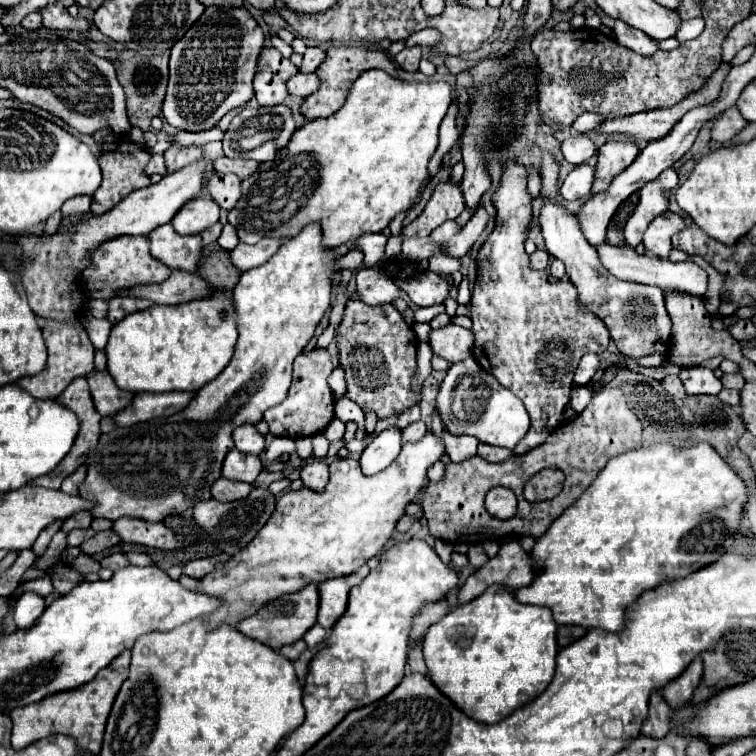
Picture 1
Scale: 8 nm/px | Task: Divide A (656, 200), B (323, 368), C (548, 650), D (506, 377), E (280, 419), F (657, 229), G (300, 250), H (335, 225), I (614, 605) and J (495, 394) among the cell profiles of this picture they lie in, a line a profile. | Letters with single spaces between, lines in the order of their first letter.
A
B E
C
D
F
G
H
I
J

